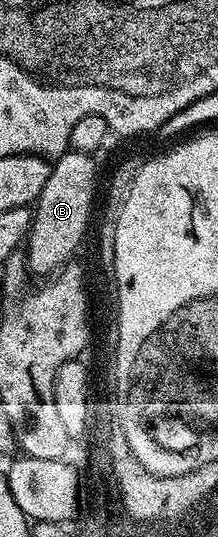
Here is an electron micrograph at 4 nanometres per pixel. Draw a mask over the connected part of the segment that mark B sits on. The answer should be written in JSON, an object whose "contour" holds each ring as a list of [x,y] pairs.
{"contour":[[[74,150],[53,160],[48,185],[44,185],[33,208],[30,233],[24,243],[24,255],[33,274],[35,271],[38,275],[46,275],[42,277],[53,276],[67,266],[79,250],[77,241],[82,227],[92,221],[90,206],[94,203],[94,182],[98,179],[94,160],[93,154]]]}

